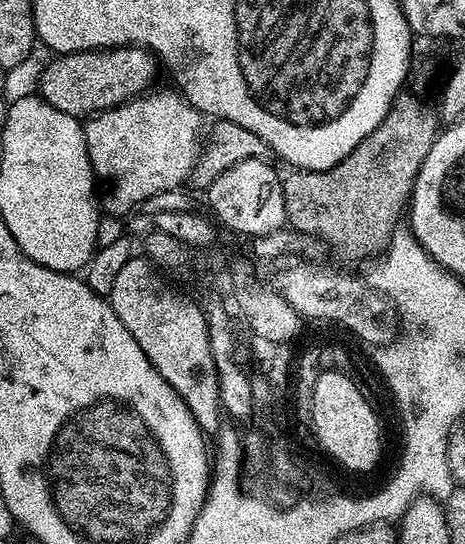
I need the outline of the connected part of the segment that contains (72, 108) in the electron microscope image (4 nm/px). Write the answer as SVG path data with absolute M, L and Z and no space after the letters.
M137 46L95 48L93 52L68 52L55 55L53 59L54 61L43 70L42 77L38 80L37 91L43 100L56 106L56 110L64 110L64 114L72 114L79 118L104 112L108 108L117 108L125 100L133 100L134 97L143 95L153 85L150 83L154 80L155 53Z

